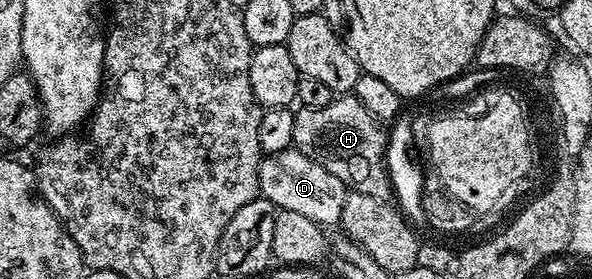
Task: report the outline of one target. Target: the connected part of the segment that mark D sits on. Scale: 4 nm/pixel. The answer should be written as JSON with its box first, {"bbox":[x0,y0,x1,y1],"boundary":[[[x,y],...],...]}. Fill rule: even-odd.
{"bbox":[259,147,347,225],"boundary":[[[289,147],[278,155],[265,155],[259,165],[259,195],[273,203],[274,208],[299,213],[319,225],[325,223],[340,224],[343,213],[343,201],[347,188],[335,173],[327,173],[323,165],[311,161],[296,147]]]}

